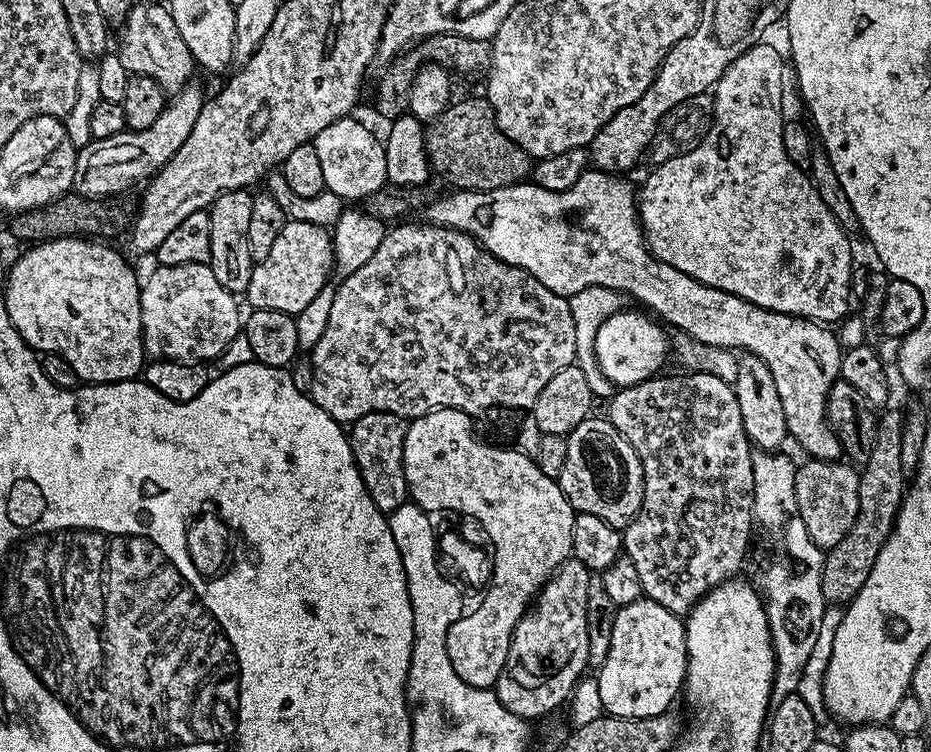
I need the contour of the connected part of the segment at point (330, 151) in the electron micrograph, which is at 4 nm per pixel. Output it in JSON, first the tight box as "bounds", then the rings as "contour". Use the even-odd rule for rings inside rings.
{"bounds":[315,115,389,202],"contour":[[[351,115],[338,122],[330,122],[315,138],[318,163],[322,166],[322,178],[327,191],[339,196],[345,202],[365,201],[375,192],[381,191],[389,183],[386,172],[385,141],[376,137],[360,120],[352,120]]]}

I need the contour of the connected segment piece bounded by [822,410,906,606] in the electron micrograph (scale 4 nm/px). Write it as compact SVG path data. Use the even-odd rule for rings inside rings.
M888 411L879 413L874 450L870 450L870 458L859 469L858 514L854 518L854 526L850 526L838 546L827 549L824 557L822 594L832 606L847 605L849 600L856 597L858 590L862 590L862 582L866 582L878 550L882 550L886 538L891 534L896 514L904 501L906 477L900 459L904 417L900 412Z

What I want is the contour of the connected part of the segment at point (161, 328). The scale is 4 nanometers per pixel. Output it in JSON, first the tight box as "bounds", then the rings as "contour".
{"bounds":[140,264,242,362],"contour":[[[183,264],[182,266],[153,267],[153,272],[143,277],[140,286],[140,309],[144,350],[152,360],[182,360],[185,362],[209,362],[220,356],[242,332],[242,312],[236,305],[237,297],[214,278],[214,270],[208,264]]]}

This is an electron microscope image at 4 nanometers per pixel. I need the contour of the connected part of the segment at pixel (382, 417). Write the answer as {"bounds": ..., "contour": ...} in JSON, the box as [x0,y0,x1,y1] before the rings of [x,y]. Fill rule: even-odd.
{"bounds":[350,412,409,513],"contour":[[[371,412],[353,420],[350,425],[350,439],[354,462],[362,474],[362,482],[374,498],[374,506],[382,513],[398,510],[398,506],[409,503],[408,483],[404,473],[404,443],[409,421],[398,414]]]}

